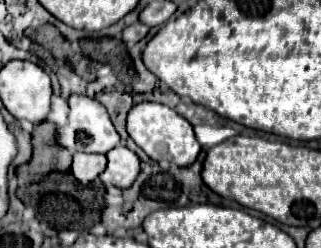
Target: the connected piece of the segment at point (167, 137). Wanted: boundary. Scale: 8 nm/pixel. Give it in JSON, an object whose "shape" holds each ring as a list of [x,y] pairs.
{"shape":[[[144,102],[144,104],[132,106],[126,118],[126,132],[156,162],[168,160],[178,166],[188,166],[200,154],[200,144],[194,136],[192,124],[180,114],[176,114],[172,108],[156,104],[156,102]]]}

